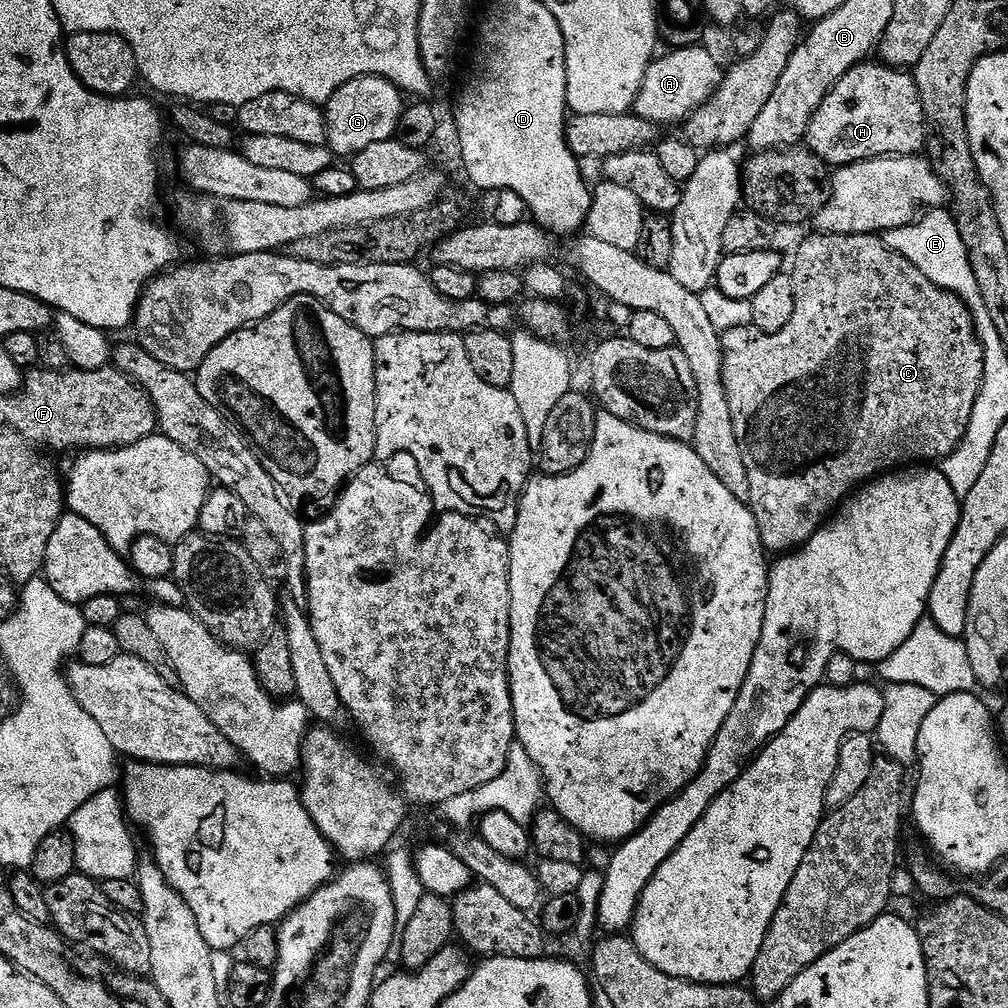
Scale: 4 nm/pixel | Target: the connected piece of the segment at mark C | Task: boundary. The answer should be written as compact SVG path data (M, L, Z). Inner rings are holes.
M811 234L800 244L796 252L796 265L790 269L794 282L796 305L794 318L786 330L767 336L751 326L738 326L723 333L720 349L724 352L724 390L734 418L734 434L742 450L742 462L746 462L746 474L750 478L750 494L747 503L756 516L760 541L769 553L787 554L804 544L820 525L856 491L877 476L901 466L917 462L942 462L952 455L962 442L974 414L974 402L984 381L984 347L976 334L971 311L953 292L942 290L914 266L902 254L891 252L879 235L825 236Z

